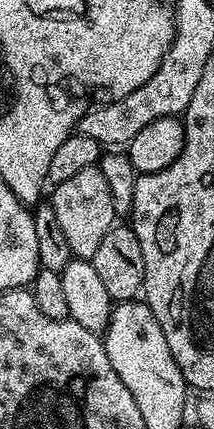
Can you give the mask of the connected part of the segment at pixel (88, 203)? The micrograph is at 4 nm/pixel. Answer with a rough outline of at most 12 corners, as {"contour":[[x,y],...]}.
{"contour":[[97,166],[50,190],[72,257],[90,261],[117,224]]}

